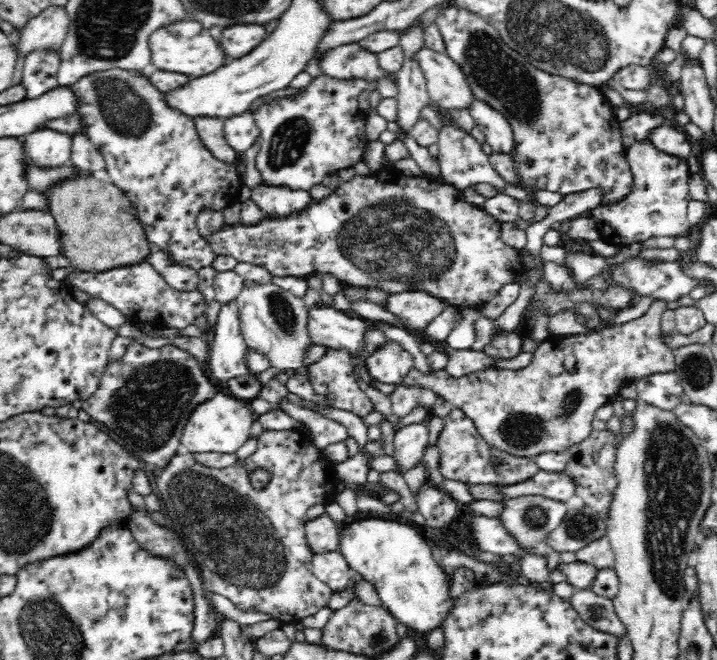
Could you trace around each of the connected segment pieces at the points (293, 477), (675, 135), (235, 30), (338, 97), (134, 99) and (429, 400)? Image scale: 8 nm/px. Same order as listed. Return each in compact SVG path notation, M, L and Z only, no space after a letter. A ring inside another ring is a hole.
M298 429L292 430L265 430L257 438L257 450L247 459L244 459L243 465L228 466L226 468L210 468L198 464L194 455L187 451L180 451L171 458L170 464L161 472L156 474L155 482L158 487L158 497L163 507L163 512L167 518L166 528L168 531L174 532L180 538L185 548L192 557L193 565L197 567L200 572L200 578L203 581L203 589L207 594L220 594L240 608L240 610L263 612L270 614L278 619L281 624L289 623L296 624L307 616L316 614L320 608L328 607L328 602L334 594L332 589L325 583L322 583L311 572L311 561L313 558L312 550L308 545L305 536L305 525L308 520L306 512L310 506L316 504L328 505L332 502L334 491L341 478L337 475L337 470L334 464L327 460L323 450L318 448L311 437L304 431ZM256 469L264 469L268 473L268 482L264 488L256 488L251 484L249 476Z
M658 126L650 130L648 140L656 146L659 152L672 156L687 159L691 152L689 136L681 127Z
M235 24L223 29L220 46L229 59L240 59L265 40L266 30L259 24Z
M318 76L318 78L314 78L314 80L312 80L312 82L304 88L304 92L302 92L302 94L298 94L298 96L284 96L284 98L276 98L275 100L272 100L272 102L264 103L252 112L259 132L258 141L260 144L260 150L256 156L256 170L258 170L258 172L260 172L260 176L262 176L262 180L264 181L262 185L270 188L290 188L291 190L308 191L314 186L322 184L326 176L333 175L338 171L349 167L354 167L357 162L362 161L364 151L368 146L369 140L366 136L367 116L364 110L360 110L358 96L360 96L360 92L363 90L372 89L373 85L374 83L368 81L368 78L366 77L338 78Z
M112 68L104 70L96 70L92 73L85 74L78 81L74 81L73 84L64 85L64 90L72 91L74 97L74 104L77 104L77 108L74 109L73 115L80 119L80 130L84 136L90 139L93 146L100 151L100 154L105 160L105 171L103 176L111 183L116 185L120 190L122 190L131 201L135 204L136 212L143 221L143 227L147 233L148 240L150 240L156 250L164 252L164 256L168 259L168 266L180 266L188 267L196 270L198 276L200 277L199 288L196 290L195 294L202 295L206 302L214 301L215 292L215 282L216 270L212 263L215 262L217 254L214 253L212 247L208 246L208 241L204 238L197 229L196 216L202 208L211 208L212 210L223 211L227 206L234 204L239 201L239 194L242 187L241 179L241 169L238 168L234 163L224 162L218 160L212 153L211 149L205 145L197 133L196 127L194 126L194 121L192 117L184 115L175 106L171 106L171 102L168 102L168 93L162 92L160 89L156 88L150 78L146 78L143 72L136 69L122 69L122 68Z
M418 384L418 386L398 385L389 396L392 412L398 417L404 417L410 414L414 408L418 408L418 406L424 406L424 408L431 410L438 394L431 388Z

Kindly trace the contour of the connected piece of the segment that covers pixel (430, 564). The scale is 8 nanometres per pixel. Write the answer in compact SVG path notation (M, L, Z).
M378 517L350 521L341 532L339 550L347 561L348 567L362 575L363 580L374 586L380 601L389 612L413 634L430 634L434 628L443 626L448 613L455 608L455 600L450 596L451 574L440 566L440 560L432 556L432 550L424 536L412 523L402 519L387 521Z

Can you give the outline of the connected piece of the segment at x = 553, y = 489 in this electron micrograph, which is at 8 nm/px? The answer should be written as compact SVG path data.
M539 470L531 479L523 483L499 486L498 490L506 498L514 496L540 495L565 503L574 495L574 482L565 472Z

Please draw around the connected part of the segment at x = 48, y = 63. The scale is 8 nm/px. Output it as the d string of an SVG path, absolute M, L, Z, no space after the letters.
M34 52L24 62L21 85L24 87L25 100L36 100L47 95L47 92L58 88L59 70L58 55L53 52Z

